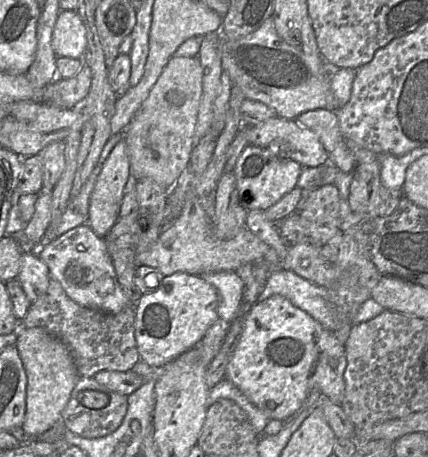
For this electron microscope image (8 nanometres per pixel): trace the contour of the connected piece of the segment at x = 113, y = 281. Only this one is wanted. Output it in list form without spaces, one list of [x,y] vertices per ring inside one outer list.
[[[89,224],[68,230],[34,252],[47,265],[51,278],[60,282],[68,296],[80,305],[116,314],[128,306],[135,308],[118,281],[112,257],[104,238],[97,236]]]

